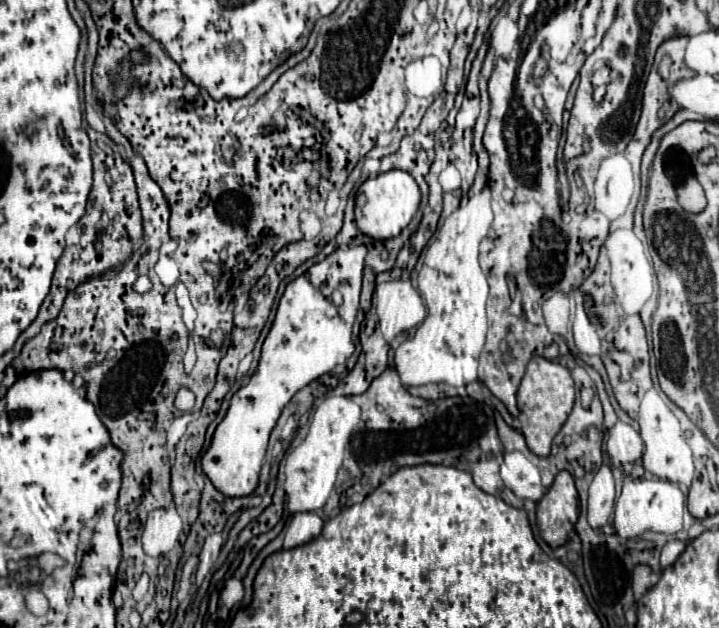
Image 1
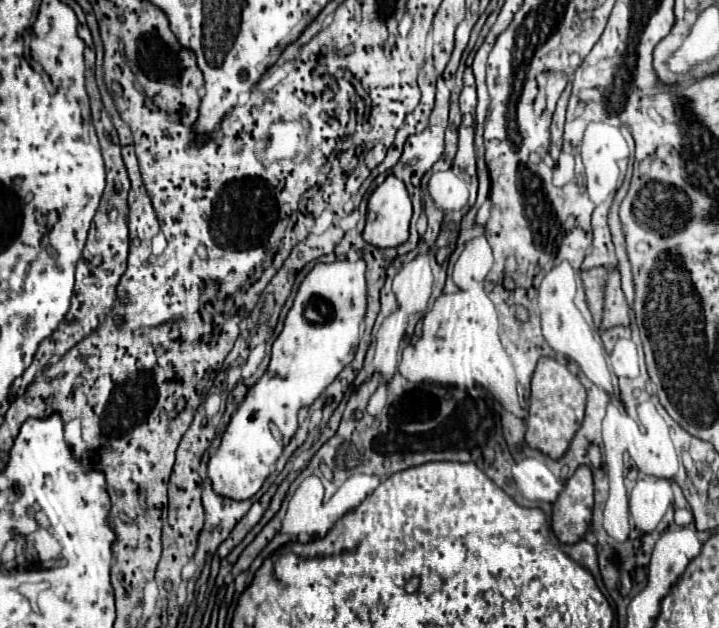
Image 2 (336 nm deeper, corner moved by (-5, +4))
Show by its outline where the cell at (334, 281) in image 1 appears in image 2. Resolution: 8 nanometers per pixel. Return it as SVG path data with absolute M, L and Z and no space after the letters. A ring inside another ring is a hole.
M362 259L350 261L334 261L334 263L318 263L302 281L298 295L294 299L292 309L286 315L284 329L276 337L272 345L272 359L266 373L256 381L256 385L248 391L244 403L232 415L232 421L222 437L218 451L208 461L208 477L218 495L228 499L244 501L250 499L270 475L274 463L282 455L284 445L290 443L292 435L298 429L298 411L302 407L310 407L320 393L338 377L338 373L354 359L358 347L360 323L366 313L366 279L364 279L366 263Z

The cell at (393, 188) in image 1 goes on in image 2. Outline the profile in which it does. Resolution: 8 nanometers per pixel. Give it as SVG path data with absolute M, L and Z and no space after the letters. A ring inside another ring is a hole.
M388 175L386 181L382 185L378 185L368 199L366 227L364 227L362 237L366 243L380 247L380 249L398 247L408 239L410 217L412 217L412 201L410 201L410 195L408 195L404 183L400 179L396 179L394 175Z

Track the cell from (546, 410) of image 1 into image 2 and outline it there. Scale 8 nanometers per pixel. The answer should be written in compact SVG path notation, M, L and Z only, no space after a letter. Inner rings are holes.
M542 357L532 377L532 397L530 397L530 415L526 419L526 443L550 459L560 459L568 447L572 437L582 425L586 407L586 389L578 381L574 373L568 371L566 365Z

